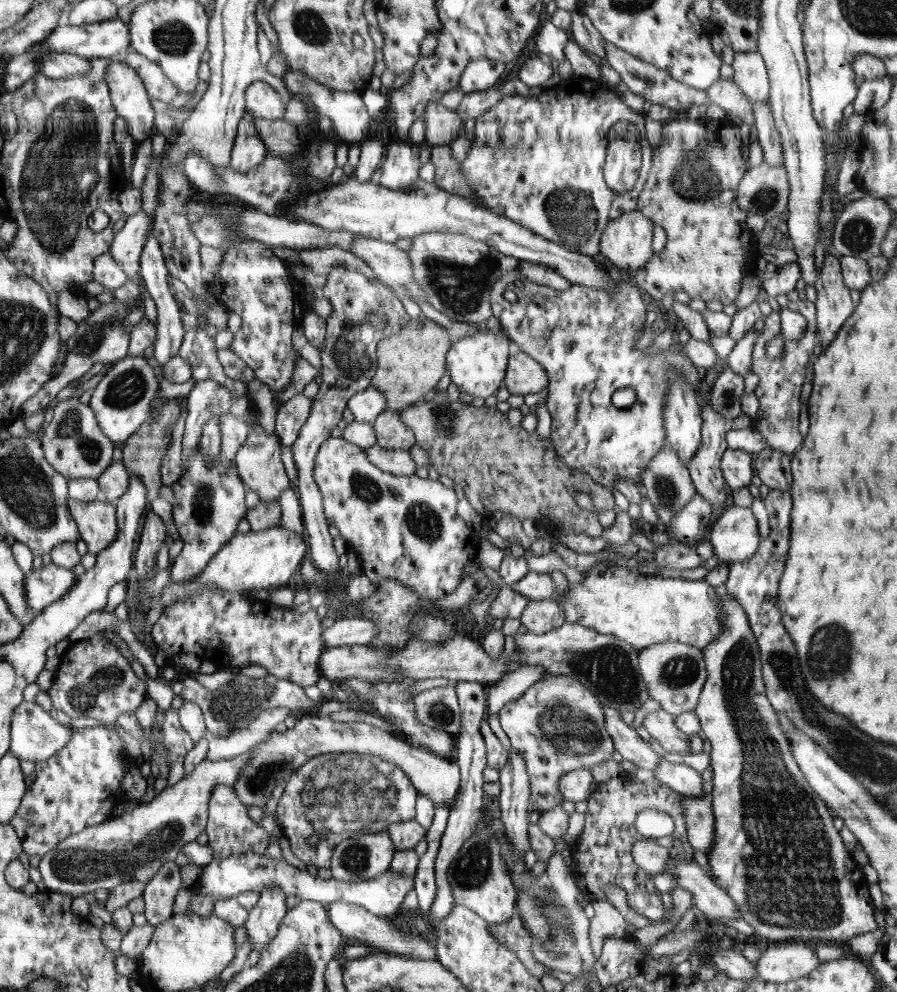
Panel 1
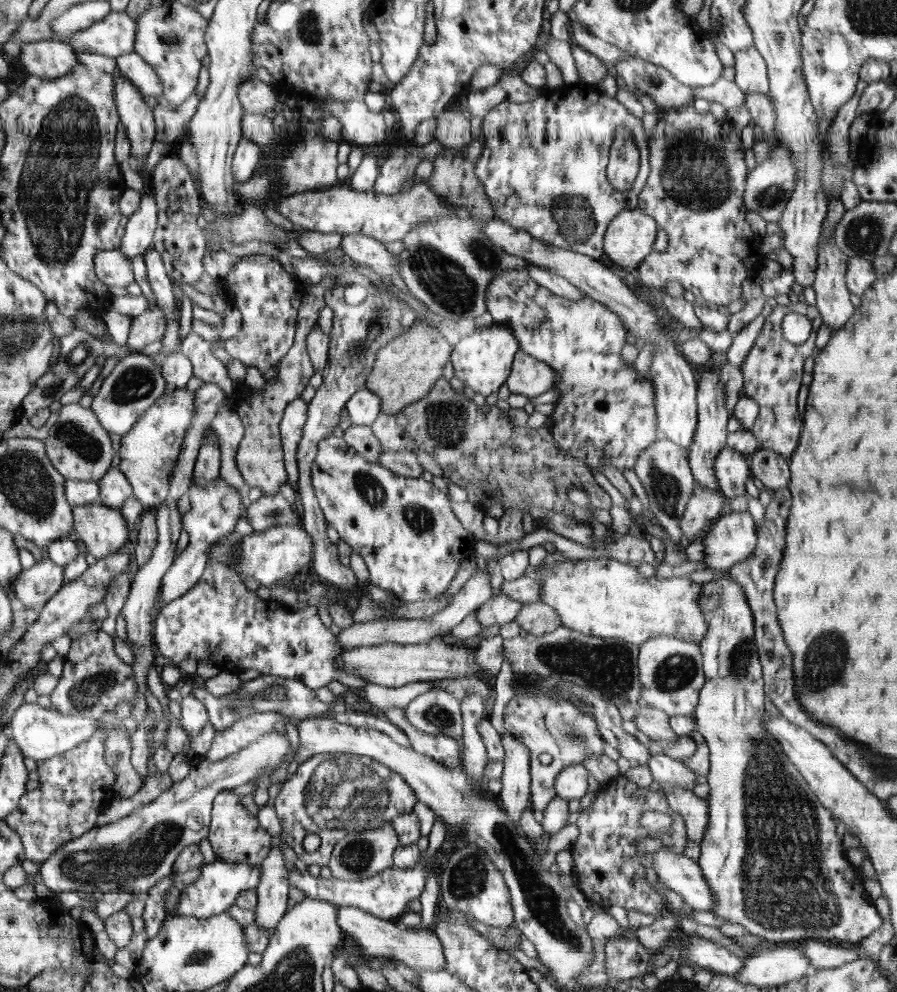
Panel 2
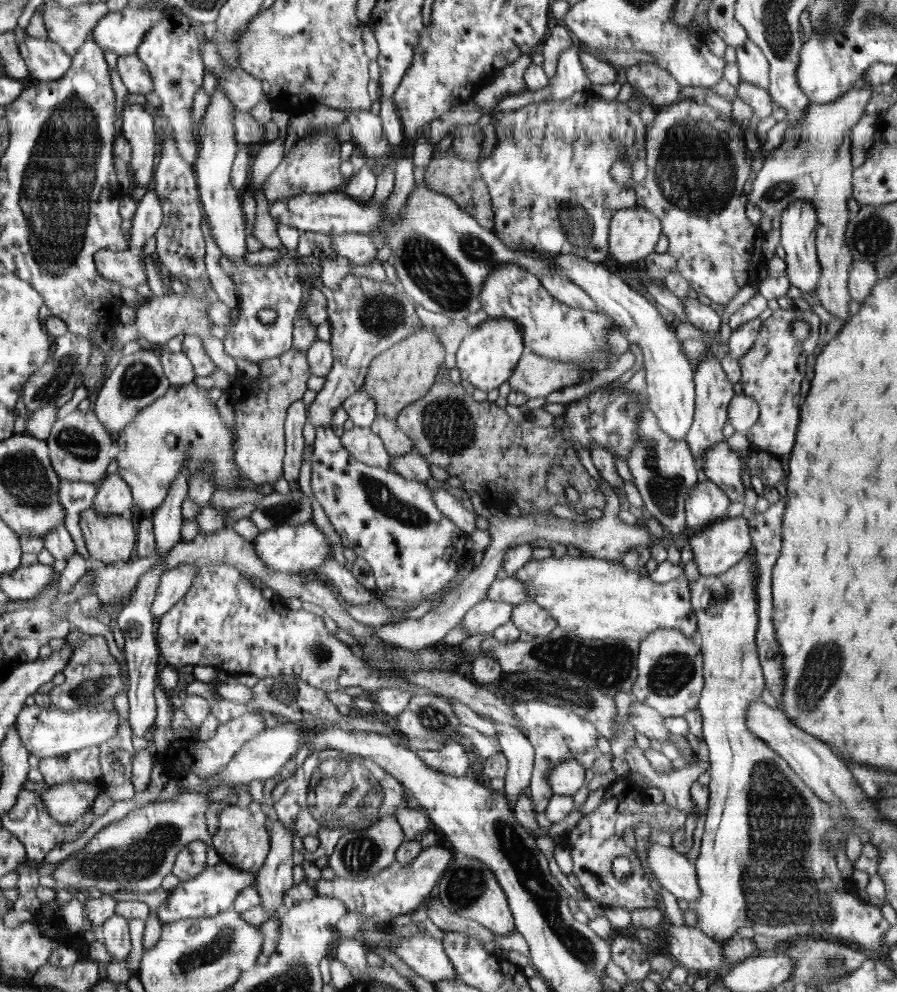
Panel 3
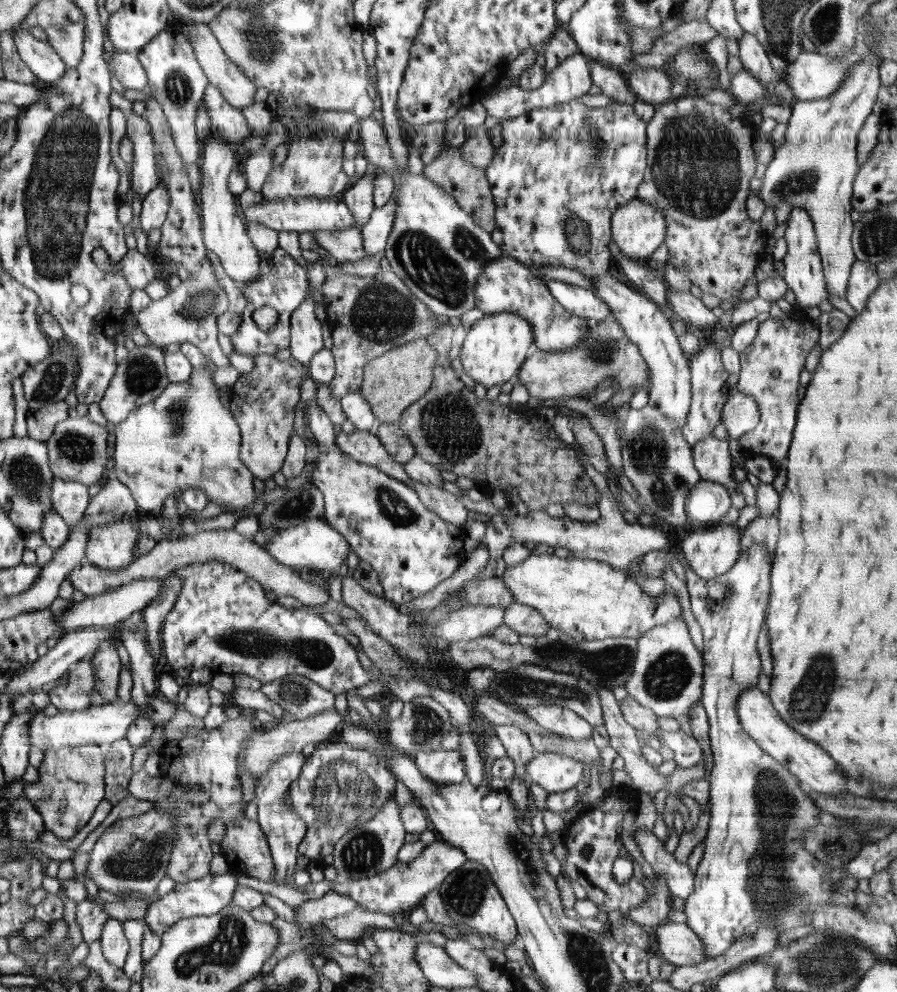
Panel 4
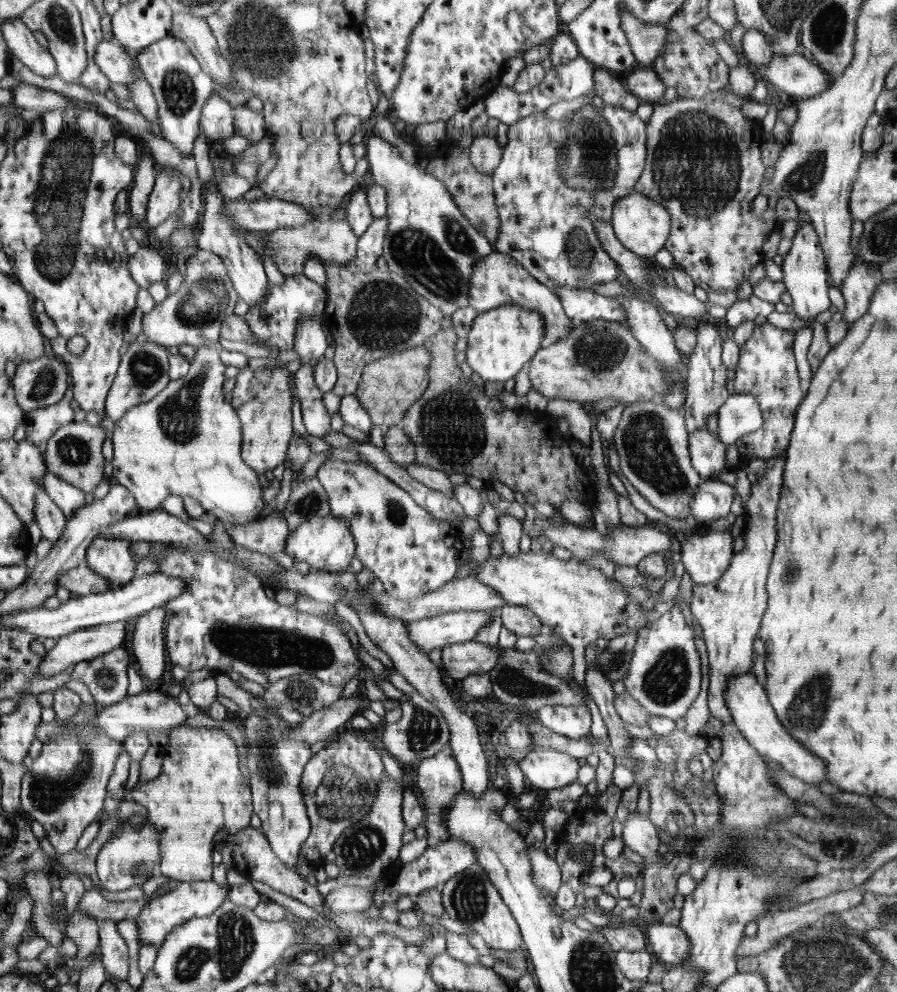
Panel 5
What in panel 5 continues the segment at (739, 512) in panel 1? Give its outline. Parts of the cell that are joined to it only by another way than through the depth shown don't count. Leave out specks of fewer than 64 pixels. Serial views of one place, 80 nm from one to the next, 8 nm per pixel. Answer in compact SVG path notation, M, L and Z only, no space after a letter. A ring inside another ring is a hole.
M731 531L695 533L681 544L681 562L692 582L710 584L726 573L735 553Z

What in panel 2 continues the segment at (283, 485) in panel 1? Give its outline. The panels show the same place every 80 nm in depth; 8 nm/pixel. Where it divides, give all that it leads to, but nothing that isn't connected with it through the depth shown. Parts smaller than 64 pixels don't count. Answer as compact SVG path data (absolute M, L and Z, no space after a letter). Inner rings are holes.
M337 267L331 268L329 272L316 284L305 287L302 294L302 305L298 310L298 321L295 329L295 342L284 359L280 359L276 379L266 381L264 389L254 391L245 382L238 382L237 396L238 405L236 411L245 428L244 437L238 446L235 457L238 470L242 478L251 487L260 488L263 494L276 494L280 492L280 487L284 482L288 482L288 472L285 457L282 456L282 444L280 444L279 424L288 404L300 399L300 395L310 383L310 379L315 374L310 354L307 352L306 338L312 332L312 328L318 324L319 312L325 307L325 290L334 286Z

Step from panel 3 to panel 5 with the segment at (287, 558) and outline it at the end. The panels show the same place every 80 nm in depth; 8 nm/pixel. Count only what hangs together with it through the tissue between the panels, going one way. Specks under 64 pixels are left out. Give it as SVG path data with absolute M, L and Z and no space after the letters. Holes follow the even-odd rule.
M326 515L314 517L300 524L288 533L284 550L293 560L303 560L314 571L344 572L355 556L355 537L350 524L341 516Z

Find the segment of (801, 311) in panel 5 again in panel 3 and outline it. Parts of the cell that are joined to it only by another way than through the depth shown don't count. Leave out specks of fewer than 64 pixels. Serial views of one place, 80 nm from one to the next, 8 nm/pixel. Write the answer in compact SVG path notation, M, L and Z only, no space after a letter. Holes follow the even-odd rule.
M795 200L781 212L781 245L786 253L787 264L785 272L792 285L810 294L816 290L820 278L820 265L815 245L818 225L817 210L810 201Z

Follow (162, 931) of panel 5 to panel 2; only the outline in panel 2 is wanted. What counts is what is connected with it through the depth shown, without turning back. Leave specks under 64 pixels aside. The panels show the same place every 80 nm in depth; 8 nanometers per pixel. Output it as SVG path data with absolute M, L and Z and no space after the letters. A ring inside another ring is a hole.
M216 859L212 864L205 864L198 879L180 891L178 907L176 911L168 912L168 918L192 916L198 919L208 919L222 914L244 891L256 889L259 886L260 866L261 864L252 866L248 862L228 863L221 859Z

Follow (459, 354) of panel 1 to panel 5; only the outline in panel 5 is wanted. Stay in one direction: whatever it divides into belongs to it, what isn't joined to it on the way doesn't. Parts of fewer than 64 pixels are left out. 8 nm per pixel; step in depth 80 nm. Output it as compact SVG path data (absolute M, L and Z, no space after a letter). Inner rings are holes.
M502 305L488 313L480 313L472 324L466 348L466 362L481 379L487 382L505 383L524 369L547 344L544 319L540 313L524 309L524 306Z

